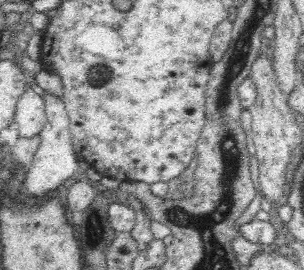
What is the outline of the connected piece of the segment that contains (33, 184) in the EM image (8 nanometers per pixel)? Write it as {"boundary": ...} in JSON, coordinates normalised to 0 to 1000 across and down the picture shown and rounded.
{"boundary":[[[145,341],[141,356],[151,448],[128,489],[132,541],[79,644],[72,700],[89,707],[89,722],[115,722],[118,733],[138,733],[141,722],[181,704],[207,681],[211,667],[227,663],[250,641],[250,630],[260,630],[260,607],[247,585],[243,522],[234,519],[217,374],[211,363],[188,363],[168,341]]]}

